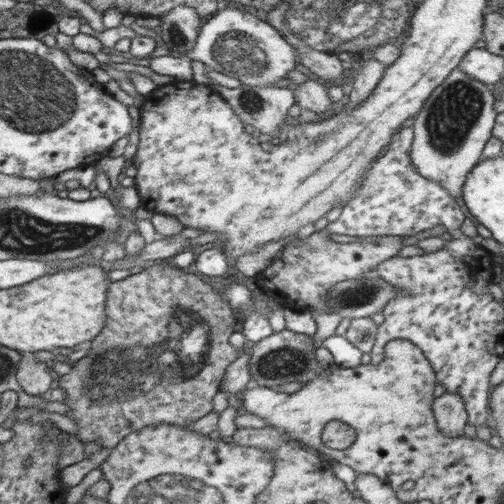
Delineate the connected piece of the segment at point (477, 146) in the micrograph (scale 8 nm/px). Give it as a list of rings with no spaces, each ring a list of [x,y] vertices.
[[[456,67],[446,77],[446,80],[434,89],[434,93],[424,104],[422,111],[411,122],[414,139],[410,148],[410,157],[413,166],[423,178],[440,183],[461,205],[463,202],[462,187],[466,183],[466,176],[482,160],[482,152],[489,139],[493,137],[493,129],[498,117],[498,112],[494,110],[496,98],[494,98],[493,91],[493,87],[466,75],[462,69]]]

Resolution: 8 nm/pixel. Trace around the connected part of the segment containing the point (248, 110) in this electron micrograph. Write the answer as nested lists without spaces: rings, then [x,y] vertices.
[[[216,84],[215,91],[223,100],[240,116],[242,123],[246,123],[254,127],[260,136],[276,137],[276,133],[282,129],[282,125],[288,123],[288,110],[295,104],[294,90],[288,87],[260,87],[248,86],[242,84],[238,88],[227,88]]]

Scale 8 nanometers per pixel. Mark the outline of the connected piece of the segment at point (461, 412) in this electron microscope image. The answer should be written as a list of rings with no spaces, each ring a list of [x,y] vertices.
[[[443,394],[432,403],[437,428],[446,436],[464,436],[466,430],[467,412],[464,400],[459,394]]]

